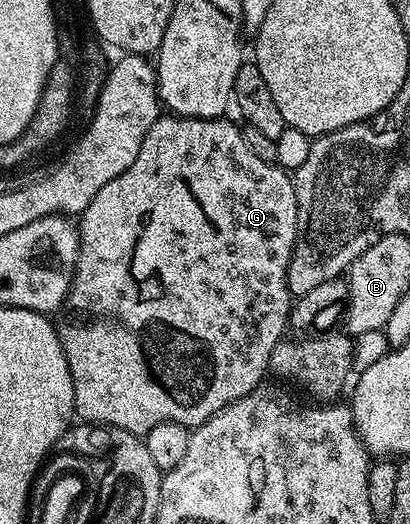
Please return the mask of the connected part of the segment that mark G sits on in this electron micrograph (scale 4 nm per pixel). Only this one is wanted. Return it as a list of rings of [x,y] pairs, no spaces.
[[[161,117],[157,119],[156,124],[146,133],[146,137],[142,141],[142,149],[138,149],[138,157],[134,157],[134,163],[130,165],[130,169],[126,169],[126,173],[118,173],[118,177],[114,177],[114,181],[102,185],[102,189],[98,189],[98,193],[90,201],[90,205],[79,216],[78,230],[80,233],[80,252],[78,253],[78,261],[76,262],[76,272],[72,275],[72,284],[68,290],[68,295],[64,299],[64,305],[58,312],[58,318],[55,320],[54,326],[60,344],[66,355],[66,365],[69,366],[70,377],[74,383],[74,401],[76,402],[76,415],[86,423],[102,423],[117,432],[143,437],[147,435],[150,429],[154,429],[154,425],[159,423],[177,423],[189,429],[201,427],[203,423],[210,417],[214,417],[226,405],[230,405],[234,401],[238,401],[242,397],[246,397],[246,393],[253,391],[255,387],[261,386],[265,382],[264,374],[269,374],[270,368],[268,362],[274,353],[274,349],[282,341],[280,335],[290,327],[290,316],[292,313],[293,296],[288,293],[288,263],[292,259],[292,247],[296,244],[296,222],[298,221],[298,209],[296,208],[296,184],[293,176],[285,171],[283,167],[276,163],[267,163],[262,161],[262,157],[258,157],[250,149],[250,145],[246,145],[244,140],[244,132],[238,126],[228,120],[228,117],[218,119],[182,119],[179,117]]]

